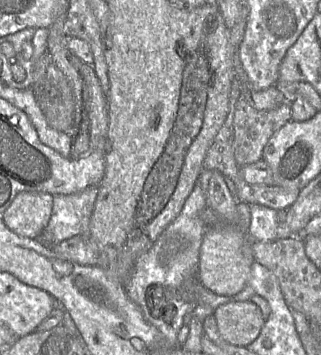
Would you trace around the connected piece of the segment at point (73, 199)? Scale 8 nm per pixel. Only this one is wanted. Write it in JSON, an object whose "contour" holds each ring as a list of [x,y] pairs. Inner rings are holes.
{"contour":[[[89,186],[70,195],[54,196],[51,217],[43,231],[43,237],[50,245],[88,234],[98,186]]]}

